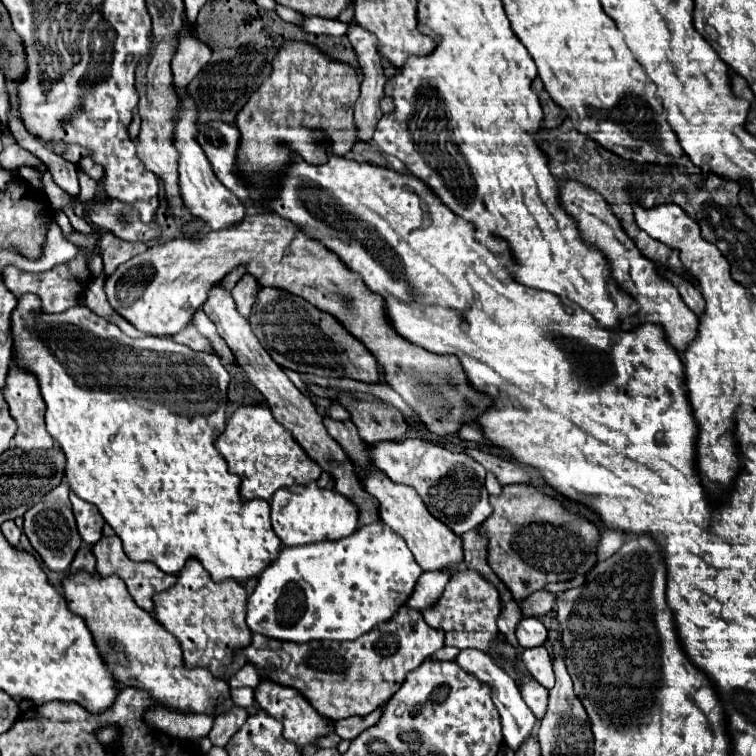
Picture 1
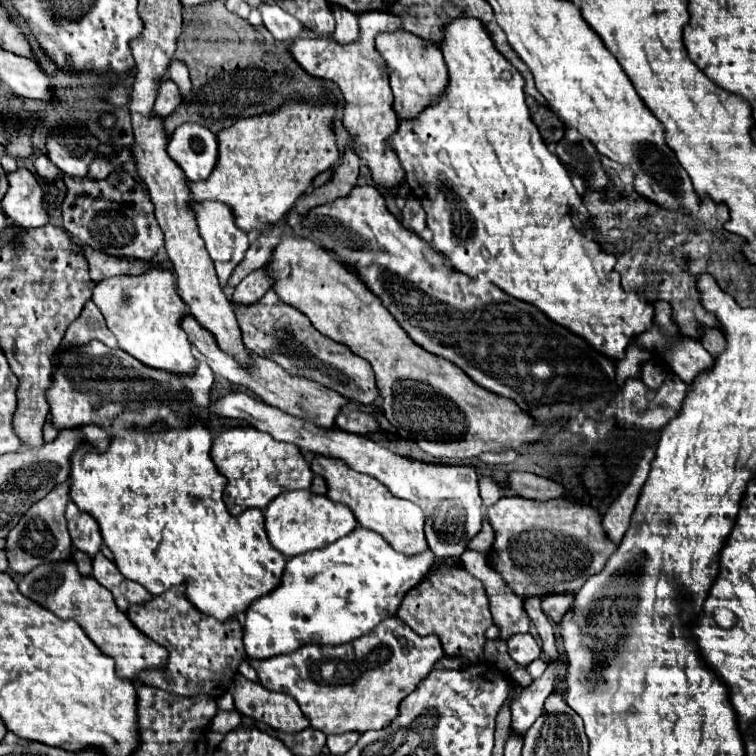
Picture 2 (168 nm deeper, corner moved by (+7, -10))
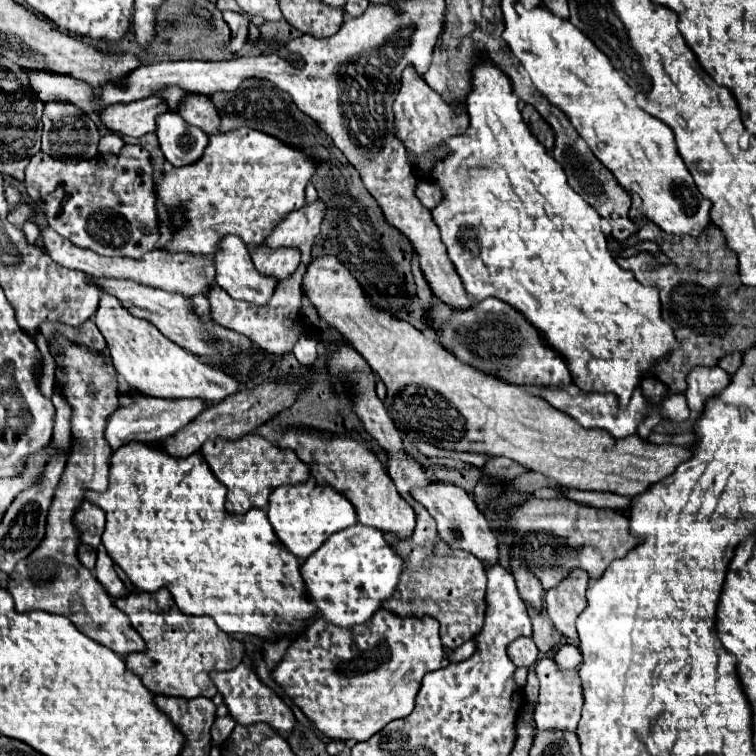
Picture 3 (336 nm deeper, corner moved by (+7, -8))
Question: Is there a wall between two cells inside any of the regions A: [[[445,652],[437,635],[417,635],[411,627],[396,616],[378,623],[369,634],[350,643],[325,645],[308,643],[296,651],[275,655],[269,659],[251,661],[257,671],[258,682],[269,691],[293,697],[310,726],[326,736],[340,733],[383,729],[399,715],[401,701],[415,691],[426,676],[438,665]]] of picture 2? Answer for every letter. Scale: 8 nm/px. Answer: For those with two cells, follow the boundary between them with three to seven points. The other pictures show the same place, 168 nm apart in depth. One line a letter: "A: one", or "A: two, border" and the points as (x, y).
A: one

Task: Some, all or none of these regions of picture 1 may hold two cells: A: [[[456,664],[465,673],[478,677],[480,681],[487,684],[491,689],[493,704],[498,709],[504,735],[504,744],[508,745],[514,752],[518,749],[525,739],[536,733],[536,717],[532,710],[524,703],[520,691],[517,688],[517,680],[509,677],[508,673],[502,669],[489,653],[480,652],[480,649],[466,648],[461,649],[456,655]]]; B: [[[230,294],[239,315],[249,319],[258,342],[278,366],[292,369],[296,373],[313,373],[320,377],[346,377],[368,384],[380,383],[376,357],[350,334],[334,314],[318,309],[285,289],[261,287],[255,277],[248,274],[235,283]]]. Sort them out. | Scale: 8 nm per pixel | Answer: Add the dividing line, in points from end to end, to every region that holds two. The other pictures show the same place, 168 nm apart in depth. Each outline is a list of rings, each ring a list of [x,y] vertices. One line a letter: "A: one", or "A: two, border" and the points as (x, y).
A: one
B: two, border (261, 287), (257, 291), (249, 318)

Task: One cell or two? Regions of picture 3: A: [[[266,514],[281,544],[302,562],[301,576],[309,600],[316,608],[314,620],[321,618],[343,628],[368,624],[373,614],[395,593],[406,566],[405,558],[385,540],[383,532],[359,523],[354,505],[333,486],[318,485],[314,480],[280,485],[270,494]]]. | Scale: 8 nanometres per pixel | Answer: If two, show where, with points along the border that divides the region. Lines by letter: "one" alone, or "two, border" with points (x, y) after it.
A: two, border (358, 522), (331, 534), (301, 561)

